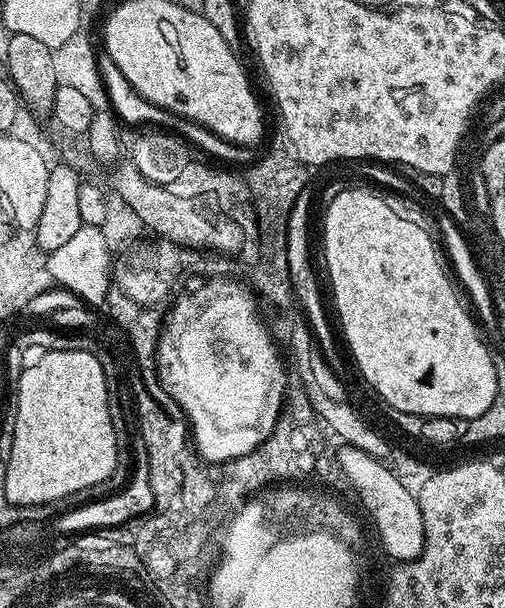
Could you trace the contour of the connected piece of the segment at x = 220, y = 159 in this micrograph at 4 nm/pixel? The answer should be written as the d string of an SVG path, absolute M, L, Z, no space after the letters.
M101 51L96 56L98 73L102 79L102 85L106 89L106 94L109 97L111 110L114 114L117 113L119 120L125 121L123 123L126 126L148 127L150 129L161 130L165 133L171 133L185 141L189 145L190 150L197 153L198 151L201 152L198 154L204 155L210 162L216 163L221 167L232 167L231 165L248 167L253 165L255 154L253 155L254 150L250 146L237 145L234 141L223 139L223 135L215 135L215 131L211 131L191 119L180 117L177 113L172 113L155 103L151 103L146 97L139 95L139 91L135 91L135 87L131 87L127 75L123 75L123 71L119 71L115 59L111 59L109 53Z

